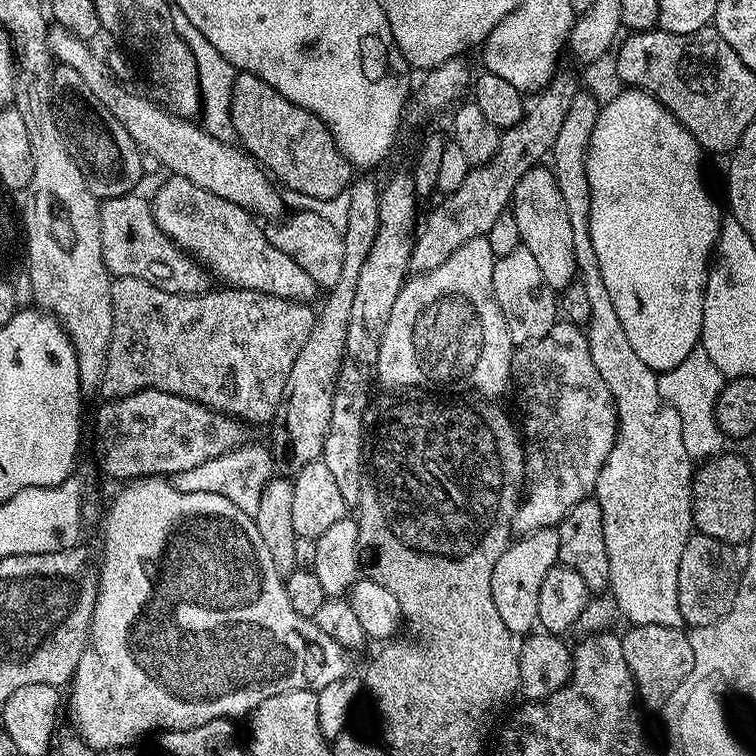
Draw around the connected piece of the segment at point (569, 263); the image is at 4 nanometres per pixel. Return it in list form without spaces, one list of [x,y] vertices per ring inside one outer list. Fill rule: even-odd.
[[[537,166],[530,169],[518,182],[510,203],[514,218],[518,218],[520,243],[530,250],[542,269],[542,278],[553,290],[562,290],[577,279],[578,269],[574,258],[574,230],[570,230],[570,218],[566,214],[566,202],[562,202],[562,190],[556,185],[556,175],[551,167]]]

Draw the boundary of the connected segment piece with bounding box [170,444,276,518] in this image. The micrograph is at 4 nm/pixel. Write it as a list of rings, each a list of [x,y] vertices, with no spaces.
[[[243,444],[192,470],[176,472],[170,479],[172,485],[183,493],[214,493],[227,497],[243,513],[254,518],[261,502],[261,490],[273,479],[275,470],[275,460],[267,445]]]

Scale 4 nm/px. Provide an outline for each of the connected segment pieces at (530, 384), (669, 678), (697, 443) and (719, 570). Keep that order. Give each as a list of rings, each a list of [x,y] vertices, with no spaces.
[[[557,322],[550,330],[550,334],[546,334],[546,338],[538,338],[538,342],[517,347],[512,358],[512,376],[514,377],[514,388],[516,384],[516,400],[520,403],[520,416],[524,419],[522,443],[524,445],[524,474],[526,477],[526,487],[522,493],[518,510],[514,514],[512,530],[516,534],[527,534],[543,528],[556,528],[560,520],[566,518],[566,514],[570,510],[574,510],[574,506],[578,506],[578,502],[589,499],[595,493],[598,474],[616,441],[616,403],[606,386],[606,382],[602,382],[602,374],[598,374],[598,366],[594,366],[594,358],[590,358],[588,337],[585,329],[579,324]]]
[[[632,626],[627,630],[628,633],[620,636],[620,645],[626,658],[626,666],[636,684],[639,703],[645,709],[646,707],[663,709],[670,694],[674,694],[674,690],[682,686],[686,674],[690,674],[694,666],[694,650],[690,646],[688,636],[679,628]]]
[[[697,345],[674,370],[661,373],[657,380],[663,400],[674,406],[682,420],[682,442],[685,443],[688,456],[700,462],[717,455],[723,449],[724,437],[717,428],[714,406],[718,394],[724,388],[726,378],[711,361],[710,354],[703,345]]]
[[[701,532],[689,536],[686,546],[682,546],[682,558],[678,562],[678,610],[682,610],[682,618],[689,629],[710,626],[723,620],[730,610],[736,597],[738,583],[738,564],[732,561],[732,552],[733,549],[729,545]]]

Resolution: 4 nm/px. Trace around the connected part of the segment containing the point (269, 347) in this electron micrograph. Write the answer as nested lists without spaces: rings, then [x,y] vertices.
[[[121,276],[112,282],[112,309],[114,310],[114,330],[110,338],[110,350],[106,362],[106,374],[100,383],[99,395],[101,397],[116,400],[119,396],[129,396],[135,392],[141,392],[144,388],[157,388],[163,392],[169,392],[175,396],[181,396],[187,400],[193,400],[213,408],[215,412],[224,412],[228,416],[235,416],[245,425],[267,425],[273,419],[280,405],[280,399],[286,386],[286,378],[290,378],[290,370],[294,370],[294,358],[298,358],[298,350],[306,346],[306,338],[310,338],[312,328],[316,325],[317,313],[308,304],[299,304],[297,300],[287,300],[271,296],[265,292],[255,292],[245,288],[231,286],[221,287],[221,292],[209,290],[195,296],[184,296],[180,292],[167,292],[158,290],[138,278]]]

